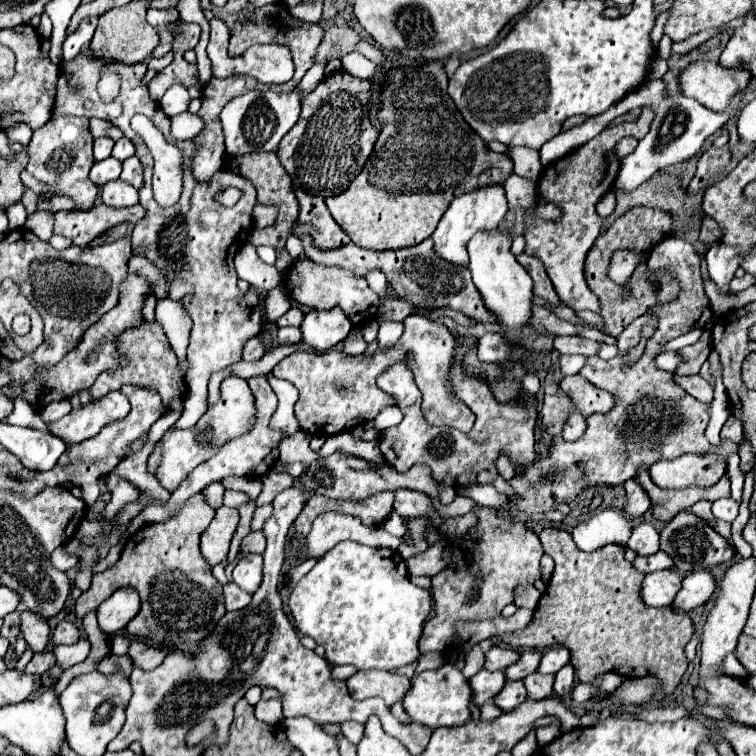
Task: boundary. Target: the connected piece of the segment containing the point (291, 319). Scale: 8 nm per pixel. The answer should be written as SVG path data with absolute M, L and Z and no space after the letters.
M293 306L293 308L289 308L289 310L277 320L277 326L279 326L279 328L281 328L281 326L301 326L303 318L305 318L303 310L297 308L297 306Z

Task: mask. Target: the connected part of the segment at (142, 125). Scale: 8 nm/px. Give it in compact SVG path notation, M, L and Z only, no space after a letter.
M143 114L131 118L131 128L141 136L154 160L152 189L160 206L175 205L183 187L183 157L179 148L163 140L163 134Z

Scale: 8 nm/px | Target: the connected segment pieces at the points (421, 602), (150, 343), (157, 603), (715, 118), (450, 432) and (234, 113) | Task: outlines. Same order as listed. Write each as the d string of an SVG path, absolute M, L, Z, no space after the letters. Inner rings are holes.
M341 542L297 582L289 596L289 610L299 632L321 644L331 664L353 664L357 670L397 670L419 660L419 640L431 612L431 592L411 584L407 566L397 550Z
M143 320L137 326L129 328L127 332L121 332L121 336L117 338L117 352L119 352L119 356L123 356L127 360L127 366L121 366L115 370L105 370L95 380L95 384L89 388L91 400L103 398L111 390L119 390L123 384L133 384L133 386L155 388L163 398L163 406L167 408L167 412L171 412L171 402L185 396L187 386L185 386L183 374L179 370L179 360L163 332L163 326L157 320L153 320L153 322Z
M195 494L175 516L171 516L171 520L147 524L137 530L123 546L117 564L111 570L95 574L93 586L77 598L77 618L95 610L117 588L131 586L141 596L141 612L127 626L129 634L155 638L163 646L195 654L199 650L199 642L225 614L221 584L213 578L211 566L199 552L199 536L211 520L213 508L203 500L203 494Z
M657 78L657 80L649 80L649 84L643 84L643 88L639 92L635 92L635 96L623 98L615 106L625 106L625 104L651 106L655 110L655 120L653 120L649 132L639 140L634 152L621 159L617 178L613 182L613 192L633 192L645 180L649 180L657 170L663 170L671 164L679 164L679 162L689 160L691 156L695 156L699 152L699 148L703 146L703 142L711 134L721 130L723 124L735 114L735 108L739 104L741 96L743 94L735 96L735 100L731 102L731 108L727 108L727 112L717 114L717 112L711 112L711 110L703 108L693 98L687 98L683 94L669 94L663 80ZM665 126L667 126L667 130L663 130Z
M395 364L391 372L379 376L377 386L391 394L397 400L397 408L403 412L401 424L387 430L387 434L379 442L391 442L391 450L385 454L387 462L395 466L397 472L407 472L413 464L427 464L435 476L435 480L449 486L481 486L493 484L499 476L495 460L501 454L507 454L511 464L517 468L525 468L535 460L535 412L527 412L527 408L515 408L515 404L497 404L493 392L487 388L483 378L463 376L463 382L471 388L469 392L479 392L485 404L485 424L475 424L475 432L471 436L455 430L455 428L437 428L427 424L421 414L421 392L403 364Z
M315 64L303 80L299 82L299 88L295 92L283 94L283 92L273 92L273 90L251 90L245 92L233 100L227 102L227 106L221 112L221 124L223 124L223 134L225 134L225 146L227 154L247 154L247 152L269 152L277 150L281 138L293 128L293 124L299 118L301 112L301 102L299 102L299 92L311 92L319 80L325 76L325 64Z

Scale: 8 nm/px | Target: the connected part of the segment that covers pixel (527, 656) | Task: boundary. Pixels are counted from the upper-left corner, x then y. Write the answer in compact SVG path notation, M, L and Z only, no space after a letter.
M539 650L521 652L521 658L511 668L507 668L507 680L523 680L525 676L533 674L539 668L541 656L543 654Z

